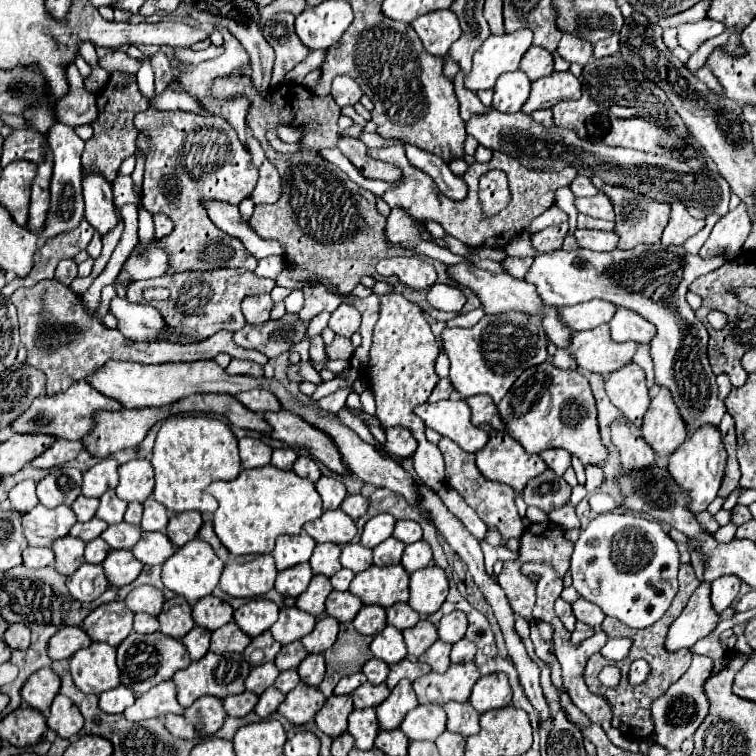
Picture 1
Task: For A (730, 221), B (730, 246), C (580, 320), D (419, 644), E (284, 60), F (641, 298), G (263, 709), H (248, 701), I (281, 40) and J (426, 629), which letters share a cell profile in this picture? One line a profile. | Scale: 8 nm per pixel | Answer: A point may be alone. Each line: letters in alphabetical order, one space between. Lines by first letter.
A B
C
D J
E I
F
G
H

